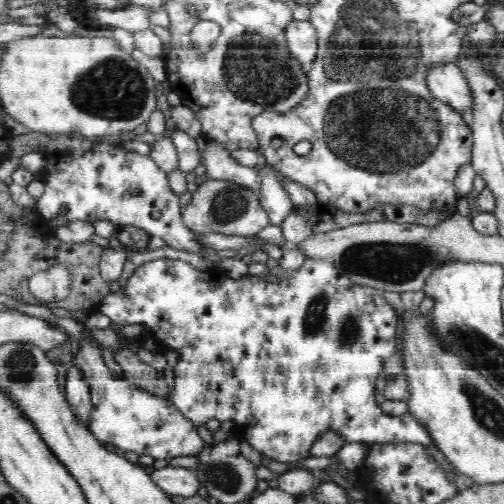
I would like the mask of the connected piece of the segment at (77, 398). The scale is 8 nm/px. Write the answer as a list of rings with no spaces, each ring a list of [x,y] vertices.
[[[73,364],[67,370],[67,377],[65,380],[66,400],[69,401],[69,405],[73,408],[73,412],[77,413],[82,422],[88,425],[91,413],[91,395],[88,383],[84,381],[82,369]]]

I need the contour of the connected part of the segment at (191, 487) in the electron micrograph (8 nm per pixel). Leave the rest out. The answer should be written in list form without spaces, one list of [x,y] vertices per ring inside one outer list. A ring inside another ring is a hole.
[[[166,465],[156,469],[151,476],[154,483],[169,495],[194,496],[198,494],[198,488],[201,486],[196,471],[181,466]]]

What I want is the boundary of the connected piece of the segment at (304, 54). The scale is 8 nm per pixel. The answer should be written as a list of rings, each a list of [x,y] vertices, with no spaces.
[[[292,20],[283,29],[288,48],[301,64],[304,72],[307,72],[310,65],[314,62],[318,50],[317,30],[313,27],[310,20]]]

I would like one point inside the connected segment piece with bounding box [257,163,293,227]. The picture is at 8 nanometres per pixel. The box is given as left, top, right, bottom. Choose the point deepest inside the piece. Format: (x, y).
(272, 196)

